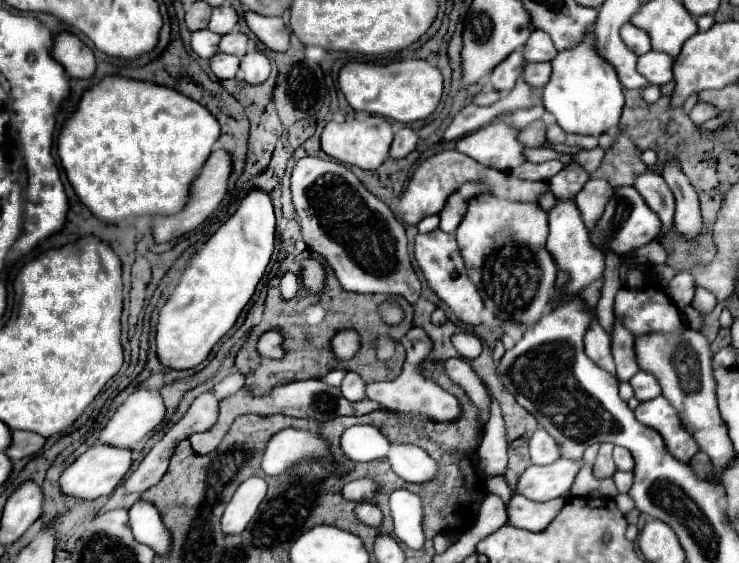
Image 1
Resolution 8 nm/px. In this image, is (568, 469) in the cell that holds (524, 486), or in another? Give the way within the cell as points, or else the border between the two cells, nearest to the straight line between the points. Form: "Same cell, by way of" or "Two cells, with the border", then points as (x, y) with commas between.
Same cell, by way of (545, 477)

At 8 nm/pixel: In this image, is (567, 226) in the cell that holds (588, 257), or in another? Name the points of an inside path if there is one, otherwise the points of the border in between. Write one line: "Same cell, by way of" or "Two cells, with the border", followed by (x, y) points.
Same cell, by way of (579, 236)

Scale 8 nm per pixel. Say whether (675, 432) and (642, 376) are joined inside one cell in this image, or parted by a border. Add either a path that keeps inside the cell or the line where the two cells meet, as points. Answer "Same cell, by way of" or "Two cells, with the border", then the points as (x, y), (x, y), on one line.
Two cells, with the border (640, 402), (650, 401), (652, 398), (660, 397), (662, 394)

